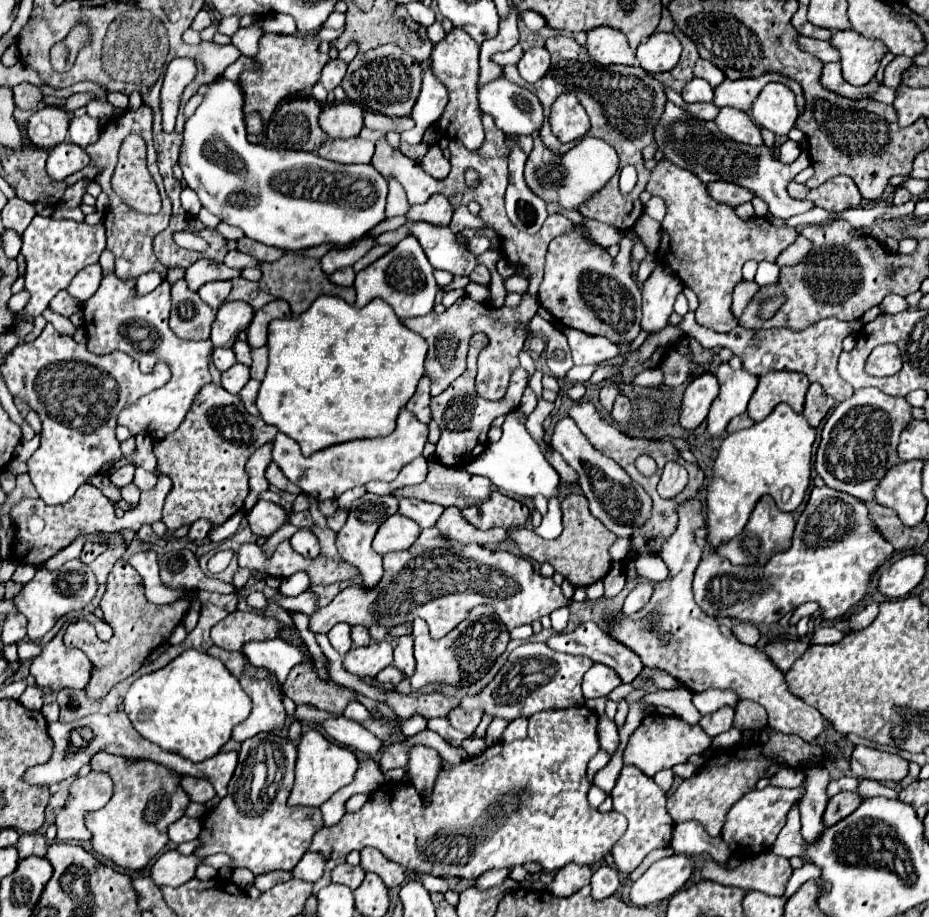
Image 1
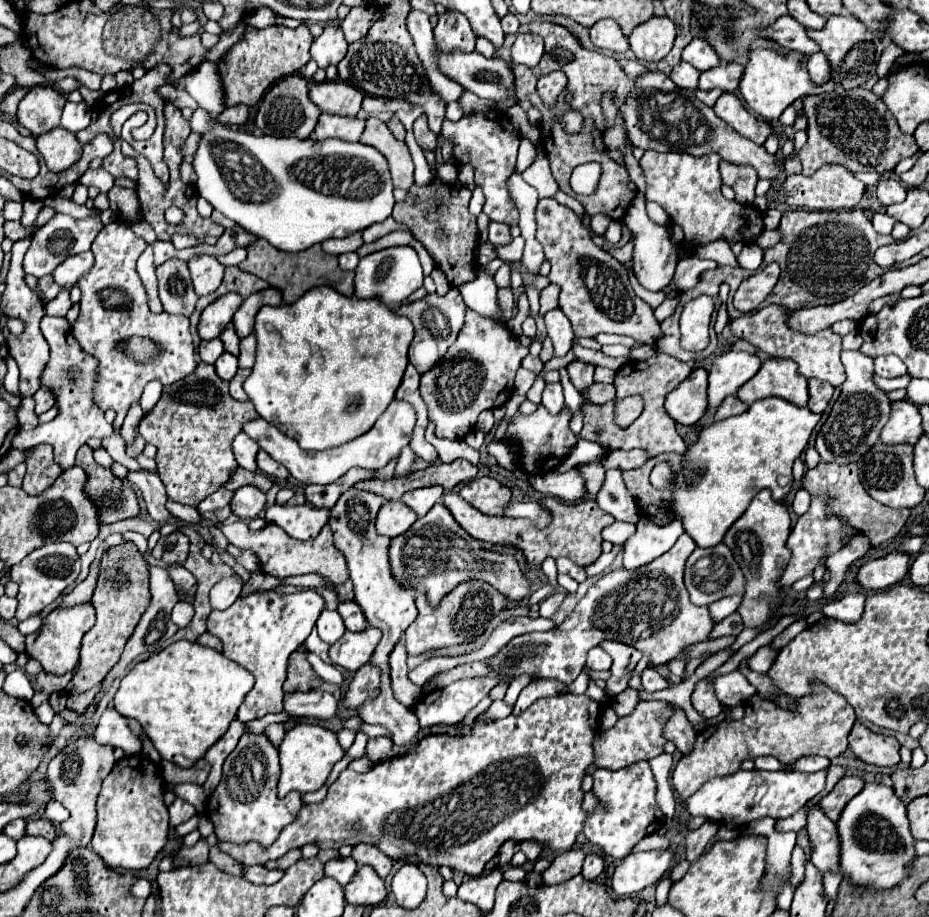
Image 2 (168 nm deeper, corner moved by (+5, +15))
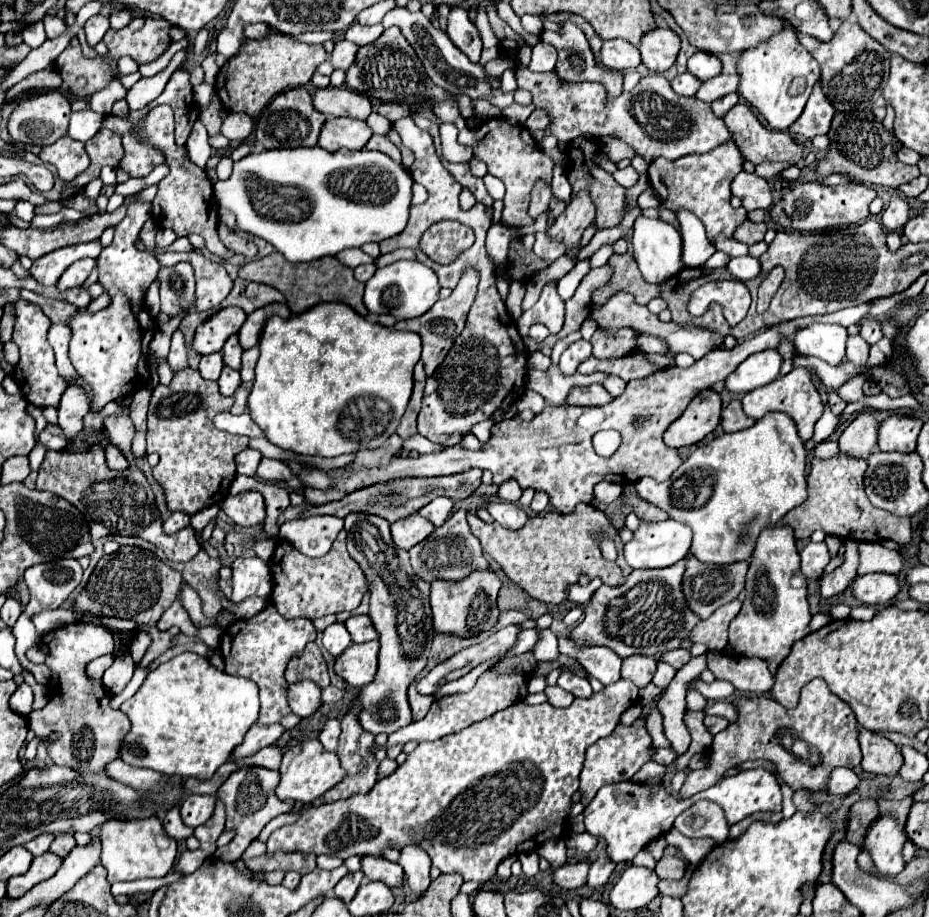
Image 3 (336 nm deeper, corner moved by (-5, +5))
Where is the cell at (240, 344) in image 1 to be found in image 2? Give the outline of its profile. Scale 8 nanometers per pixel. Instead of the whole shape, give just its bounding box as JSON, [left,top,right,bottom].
[219,323,239,355]

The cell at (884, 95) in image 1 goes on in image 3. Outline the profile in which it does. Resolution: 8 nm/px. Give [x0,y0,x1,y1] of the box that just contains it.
[737,29,821,131]

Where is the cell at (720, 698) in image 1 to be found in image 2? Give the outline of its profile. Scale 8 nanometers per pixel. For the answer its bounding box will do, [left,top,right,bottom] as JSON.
[713,671,755,707]

